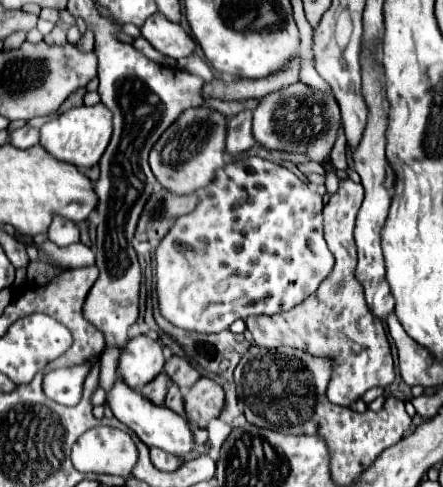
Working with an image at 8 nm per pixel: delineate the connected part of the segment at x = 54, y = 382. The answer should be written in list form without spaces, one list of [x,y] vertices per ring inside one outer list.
[[[89,363],[77,367],[51,369],[43,377],[43,391],[49,399],[61,405],[77,405],[83,393],[83,381],[89,373]]]

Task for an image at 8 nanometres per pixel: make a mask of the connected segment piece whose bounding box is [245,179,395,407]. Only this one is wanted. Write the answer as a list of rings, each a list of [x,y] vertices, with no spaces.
[[[351,179],[339,181],[339,191],[329,199],[323,207],[323,229],[329,251],[335,255],[335,267],[329,277],[319,285],[319,289],[305,299],[305,303],[293,307],[293,311],[277,313],[277,315],[257,315],[249,317],[247,329],[253,335],[255,345],[259,347],[295,347],[313,357],[331,361],[331,379],[327,387],[327,397],[331,403],[341,407],[351,407],[359,401],[367,389],[371,387],[391,387],[395,381],[391,347],[387,341],[385,327],[375,315],[367,309],[363,287],[353,277],[357,267],[357,251],[353,241],[355,215],[363,201],[361,183],[353,183]]]

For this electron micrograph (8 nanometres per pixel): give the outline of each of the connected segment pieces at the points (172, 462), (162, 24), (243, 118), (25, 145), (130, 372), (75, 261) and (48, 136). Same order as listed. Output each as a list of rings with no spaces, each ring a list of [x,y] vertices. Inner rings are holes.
[[[157,447],[151,449],[151,461],[161,471],[175,471],[181,465],[181,459],[177,459],[175,455],[169,455],[169,453],[165,453],[165,451],[157,449]]]
[[[161,13],[147,19],[141,27],[143,37],[163,55],[171,59],[183,59],[195,53],[195,41],[181,29],[181,25],[165,19]]]
[[[239,113],[237,117],[229,119],[227,127],[227,153],[231,157],[239,157],[247,149],[251,149],[257,141],[253,139],[251,133],[251,113]]]
[[[21,127],[11,133],[11,145],[17,149],[29,149],[37,145],[37,129],[35,127]]]
[[[139,335],[121,347],[117,373],[131,389],[139,389],[153,381],[161,373],[163,365],[165,357],[161,345],[147,335]]]
[[[45,241],[39,247],[51,259],[61,263],[65,269],[83,267],[83,265],[95,265],[95,253],[87,245],[83,245],[83,243],[75,243],[75,245],[69,245],[69,247],[55,247],[51,241]]]
[[[97,103],[93,107],[89,107],[89,105],[75,107],[75,109],[61,113],[57,119],[47,121],[39,129],[39,143],[55,159],[73,163],[79,169],[87,169],[87,167],[99,163],[99,159],[111,139],[111,119],[113,119],[113,113],[103,103]]]

